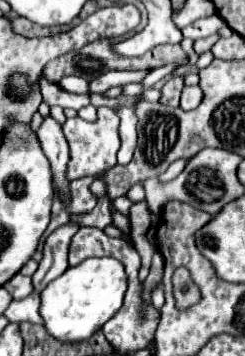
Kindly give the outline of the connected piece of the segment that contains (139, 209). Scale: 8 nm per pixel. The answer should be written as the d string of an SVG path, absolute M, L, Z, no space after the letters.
M137 201L131 205L131 239L135 249L141 255L141 271L139 271L139 279L143 281L149 273L149 265L151 265L151 257L155 253L155 249L151 247L151 243L147 241L147 231L151 227L151 213L147 209L145 201Z

